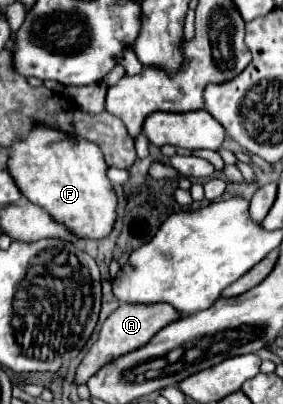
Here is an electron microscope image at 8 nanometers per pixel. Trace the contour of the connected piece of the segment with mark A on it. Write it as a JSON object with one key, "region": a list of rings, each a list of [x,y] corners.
{"region":[[[120,304],[102,324],[98,340],[92,344],[90,352],[84,356],[84,360],[80,362],[78,370],[76,370],[76,384],[86,384],[88,378],[92,374],[96,374],[106,362],[118,358],[120,354],[132,352],[144,344],[148,344],[148,340],[166,324],[170,324],[172,320],[180,318],[180,314],[168,306],[168,304]]]}

